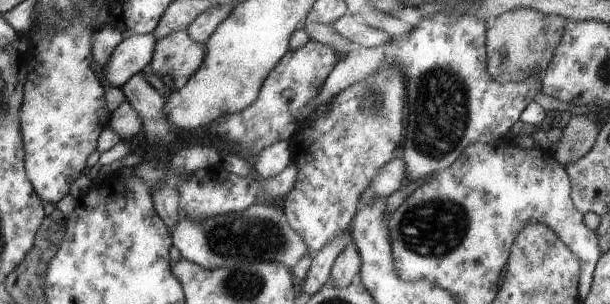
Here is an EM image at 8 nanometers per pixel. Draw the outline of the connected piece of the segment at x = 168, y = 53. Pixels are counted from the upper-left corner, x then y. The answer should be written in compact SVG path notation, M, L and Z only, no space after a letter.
M179 30L159 39L147 69L160 79L171 75L176 88L180 88L201 67L206 55L203 43L195 41L186 30Z

